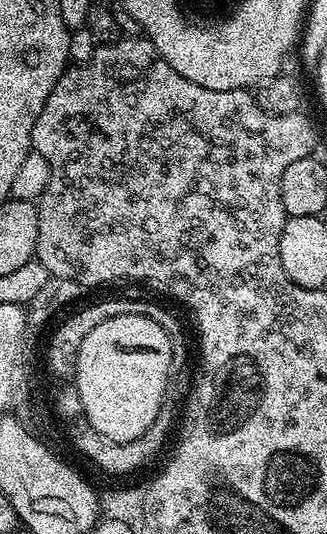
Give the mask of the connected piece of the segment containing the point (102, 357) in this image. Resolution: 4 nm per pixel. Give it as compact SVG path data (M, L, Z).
M118 315L98 323L86 339L76 360L76 393L83 420L92 424L93 434L105 441L133 441L145 436L164 405L168 372L172 369L169 330L158 327L146 315Z

